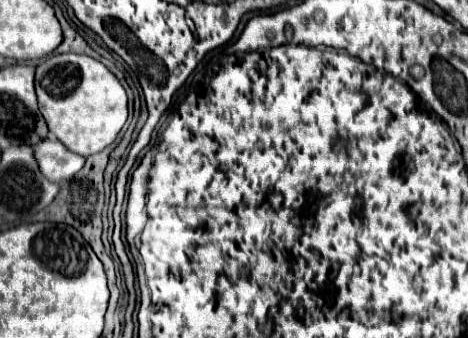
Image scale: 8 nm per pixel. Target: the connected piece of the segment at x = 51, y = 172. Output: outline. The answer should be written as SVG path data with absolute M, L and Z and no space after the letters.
M44 138L34 146L34 158L40 172L56 184L72 178L84 166L82 156L70 152L62 142L50 138Z

